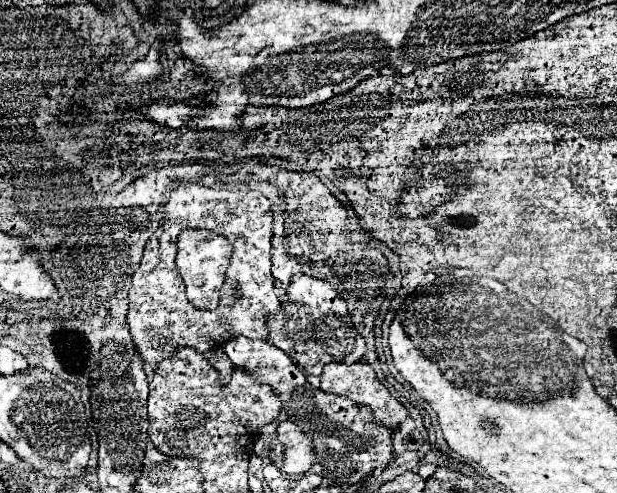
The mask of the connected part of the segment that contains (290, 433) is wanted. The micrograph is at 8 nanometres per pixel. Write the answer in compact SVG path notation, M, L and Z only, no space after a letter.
M290 420L282 421L276 433L284 447L282 471L288 475L306 473L316 461L311 438L308 438L300 426Z

